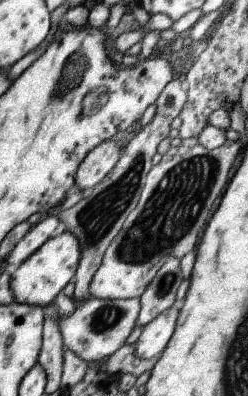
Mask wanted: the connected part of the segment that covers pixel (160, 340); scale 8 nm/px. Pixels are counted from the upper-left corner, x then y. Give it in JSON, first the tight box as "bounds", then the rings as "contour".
{"bounds":[133,307,178,360],"contour":[[[170,307],[145,324],[133,346],[135,356],[141,360],[156,360],[171,339],[177,316],[178,311]]]}

